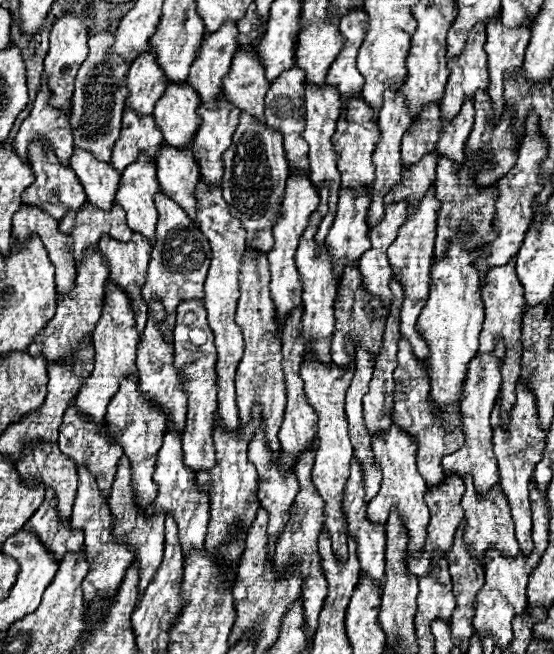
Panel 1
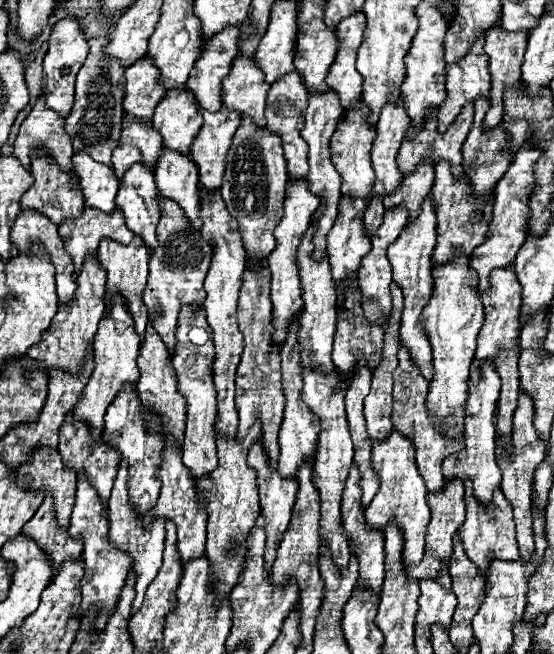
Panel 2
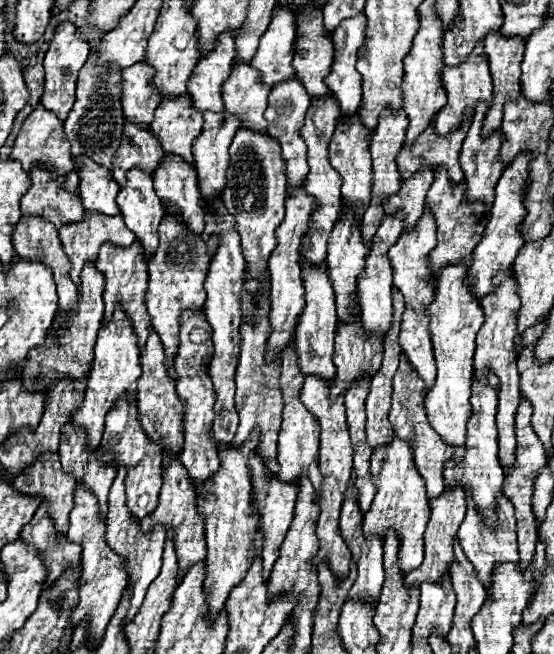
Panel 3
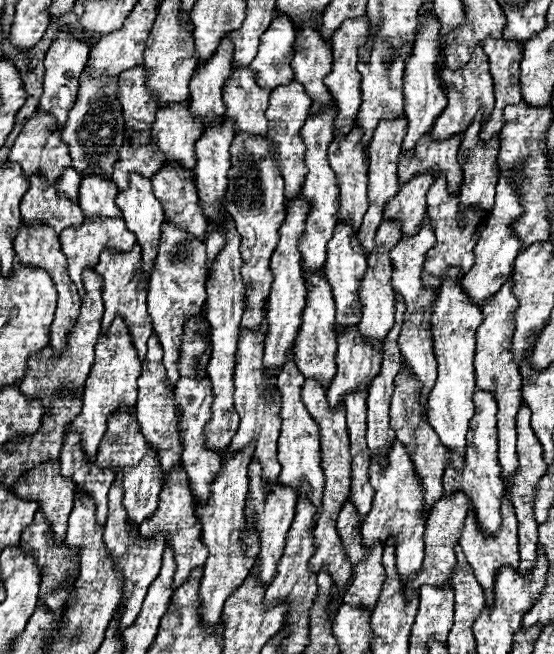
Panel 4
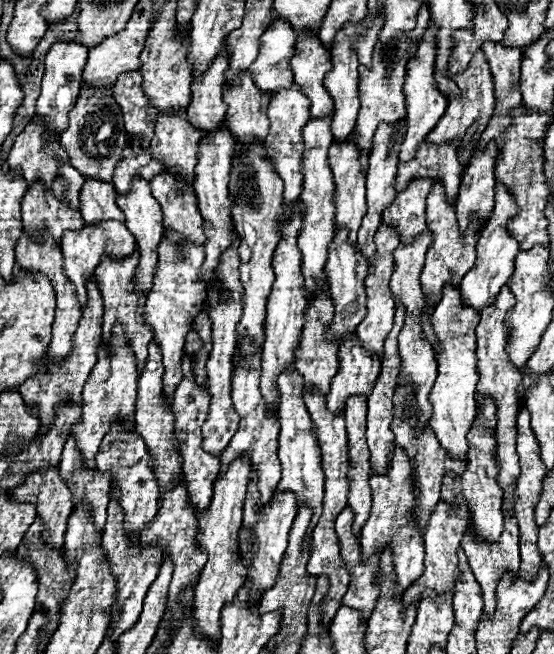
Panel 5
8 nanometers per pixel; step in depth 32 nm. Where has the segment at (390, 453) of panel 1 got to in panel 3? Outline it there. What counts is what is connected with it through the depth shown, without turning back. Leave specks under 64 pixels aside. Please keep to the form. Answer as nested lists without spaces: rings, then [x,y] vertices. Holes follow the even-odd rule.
[[[394,436],[388,444],[376,446],[372,452],[372,466],[370,466],[374,476],[374,484],[378,486],[378,492],[372,500],[370,510],[364,514],[364,532],[366,534],[378,534],[386,536],[388,528],[394,528],[400,536],[400,568],[404,574],[408,574],[412,568],[418,568],[424,558],[424,530],[430,518],[430,508],[428,508],[428,498],[426,498],[426,488],[424,480],[418,474],[414,466],[414,454],[412,448],[406,440],[400,440]]]

